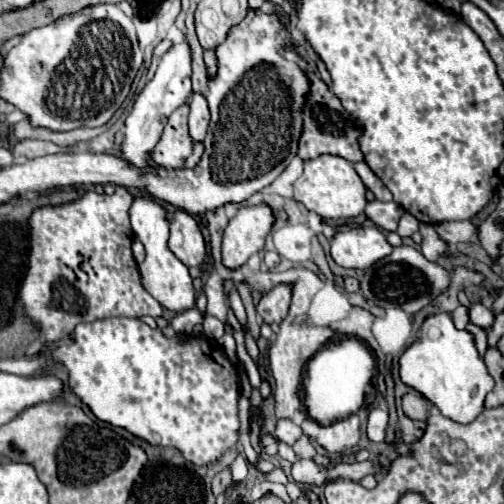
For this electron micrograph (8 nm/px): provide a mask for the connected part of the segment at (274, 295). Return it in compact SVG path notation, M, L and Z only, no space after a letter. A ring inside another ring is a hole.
M276 285L270 293L262 295L260 303L256 305L256 313L262 317L266 325L280 323L288 315L290 307L290 287L288 285Z

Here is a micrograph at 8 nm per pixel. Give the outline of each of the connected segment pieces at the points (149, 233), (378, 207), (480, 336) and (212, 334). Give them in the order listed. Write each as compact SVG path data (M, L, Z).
M136 195L134 203L130 207L132 229L136 233L136 239L140 239L144 243L144 247L146 247L146 259L140 265L142 285L164 309L180 313L180 311L192 309L196 305L196 291L192 287L192 277L188 273L188 267L182 261L178 261L176 255L168 249L170 231L168 231L166 215L168 215L166 207L156 203L154 197L150 197L150 195L146 195L146 197Z
M372 201L372 203L366 205L364 213L380 229L384 229L384 231L396 231L398 221L400 221L404 209L400 209L400 205L396 205L394 201L390 201L390 203Z
M468 323L466 329L468 329L468 333L472 333L472 337L474 337L474 341L476 341L476 351L478 351L480 357L482 357L482 355L486 353L486 331L480 329L480 327L476 327L476 325L472 325L472 323Z
M206 315L202 327L204 327L204 335L210 337L210 339L220 339L220 337L224 335L224 323L218 321L218 319L212 317L212 315Z

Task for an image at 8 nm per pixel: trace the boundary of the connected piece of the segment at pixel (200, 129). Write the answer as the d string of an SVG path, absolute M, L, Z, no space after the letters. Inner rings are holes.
M192 93L192 101L190 101L190 135L194 141L202 141L206 135L206 127L208 127L208 103L206 97L200 93Z

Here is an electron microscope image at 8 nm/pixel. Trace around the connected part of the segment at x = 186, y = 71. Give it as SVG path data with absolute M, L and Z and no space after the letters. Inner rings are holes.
M188 43L174 45L166 55L162 55L162 63L154 75L154 79L142 89L138 95L132 113L126 117L126 139L122 145L122 157L138 167L148 165L150 151L158 143L162 129L174 109L180 105L188 103L190 93L192 93L192 83L190 83L190 73L192 73L192 59L190 59L190 49Z

